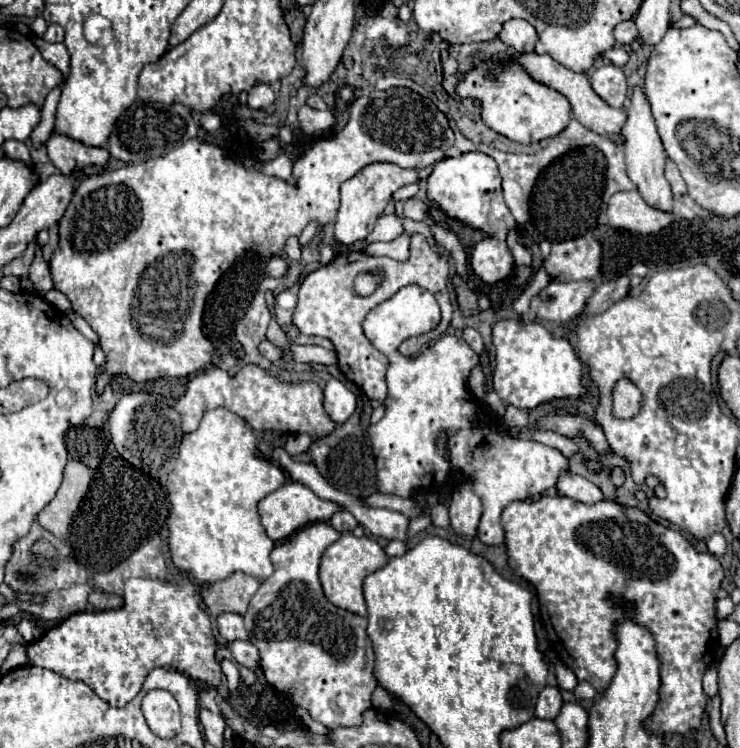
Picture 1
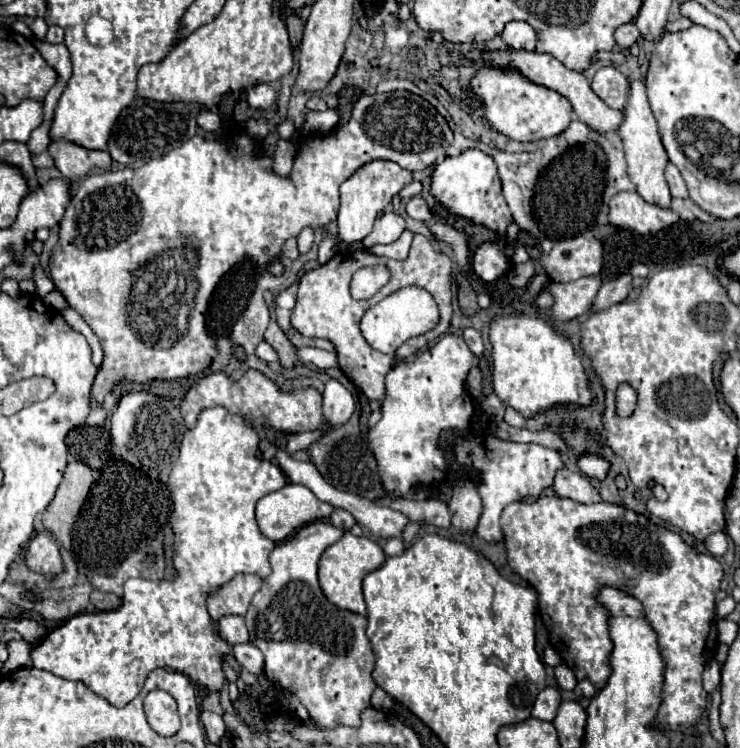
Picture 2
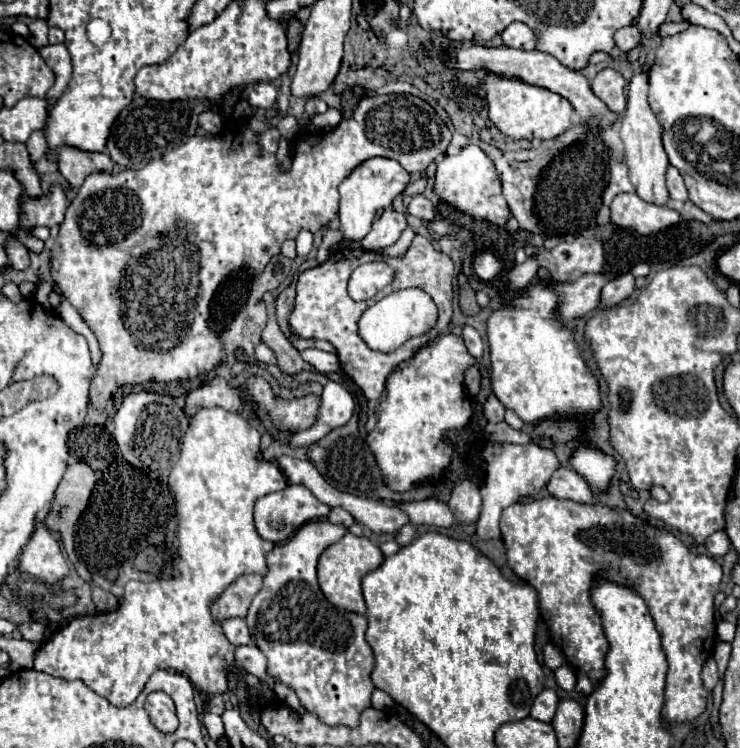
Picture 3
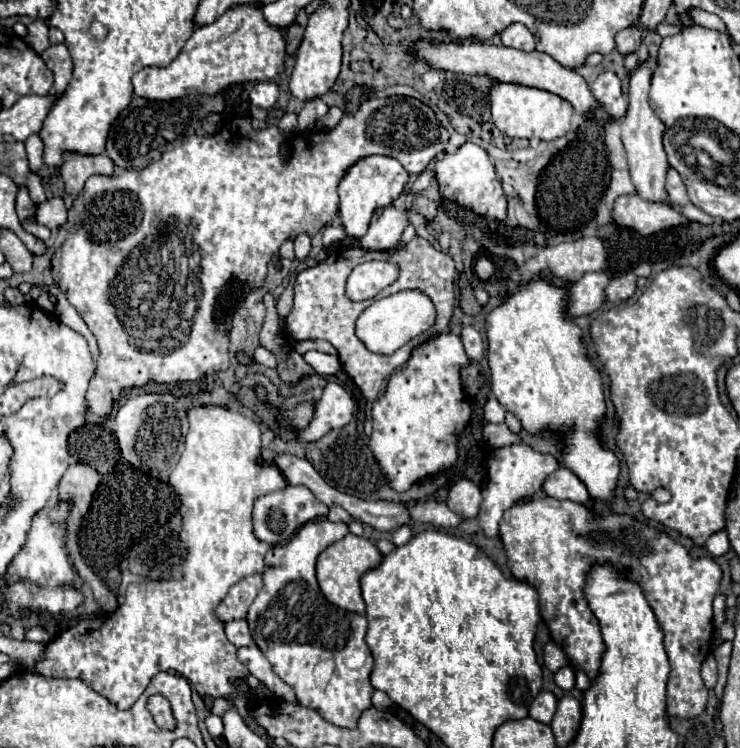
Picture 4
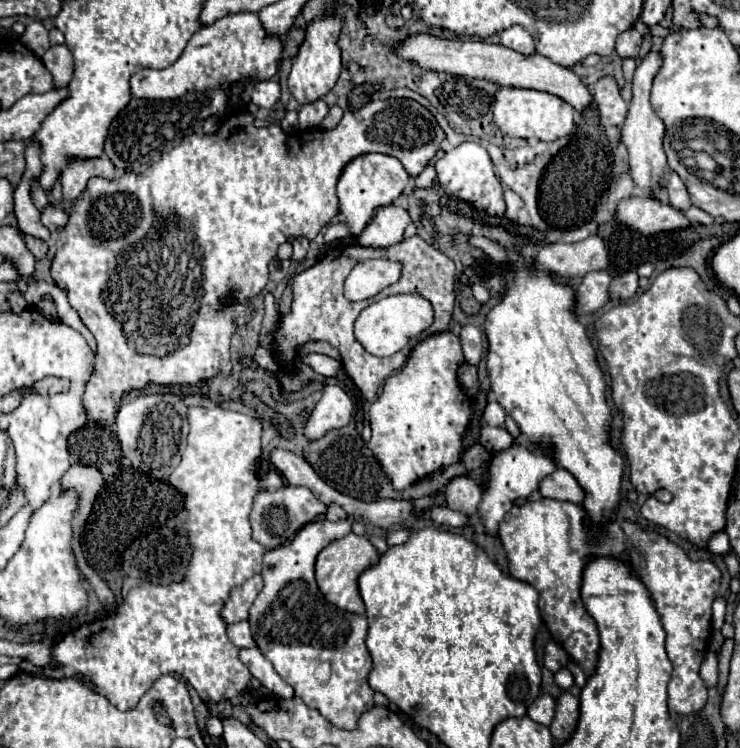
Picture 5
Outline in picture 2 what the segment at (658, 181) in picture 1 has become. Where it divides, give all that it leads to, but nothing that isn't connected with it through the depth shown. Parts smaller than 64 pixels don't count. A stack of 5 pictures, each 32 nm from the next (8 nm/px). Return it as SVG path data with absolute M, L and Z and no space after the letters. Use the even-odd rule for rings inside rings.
M636 78L636 80L630 82L630 96L628 96L628 104L626 104L626 110L624 110L624 122L618 128L618 134L624 142L628 176L632 180L632 184L636 186L638 194L650 204L668 208L670 206L670 190L668 190L668 184L666 184L666 178L664 178L668 156L666 156L662 140L660 140L656 118L654 118L650 104L646 100L644 78Z

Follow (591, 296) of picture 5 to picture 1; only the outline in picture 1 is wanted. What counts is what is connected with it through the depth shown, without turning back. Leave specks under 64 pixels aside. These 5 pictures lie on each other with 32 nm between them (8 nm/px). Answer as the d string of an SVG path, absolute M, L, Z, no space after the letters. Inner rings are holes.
M578 280L566 284L550 282L536 298L532 298L530 308L542 320L564 324L578 318L584 312L596 286L596 280ZM544 298L548 300L544 302Z

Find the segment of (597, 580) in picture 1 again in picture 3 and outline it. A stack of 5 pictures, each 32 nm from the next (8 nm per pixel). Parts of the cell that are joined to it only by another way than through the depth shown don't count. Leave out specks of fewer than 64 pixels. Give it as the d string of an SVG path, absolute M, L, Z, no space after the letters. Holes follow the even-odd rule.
M554 496L508 506L500 518L500 530L508 554L508 566L518 578L536 588L540 598L540 614L550 626L552 640L558 644L568 664L576 672L586 674L592 682L598 682L604 676L604 654L608 652L608 642L604 638L602 620L588 598L588 588L592 586L594 574L606 572L614 582L634 586L640 592L650 608L658 632L662 634L662 648L670 666L666 676L666 704L662 710L664 720L690 722L706 710L708 690L702 684L700 672L702 664L714 650L716 624L712 602L722 580L722 568L712 556L694 556L674 534L650 526L648 522L632 516L628 510L612 510L602 504L588 506L572 500L558 500Z

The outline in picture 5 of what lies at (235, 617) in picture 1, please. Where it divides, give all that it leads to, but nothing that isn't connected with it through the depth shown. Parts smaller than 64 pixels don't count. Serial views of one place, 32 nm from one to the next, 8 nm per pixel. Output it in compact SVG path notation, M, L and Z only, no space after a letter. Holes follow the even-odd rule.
M236 622L228 626L228 638L236 648L252 648L254 646L254 638L250 632L250 624L244 622Z

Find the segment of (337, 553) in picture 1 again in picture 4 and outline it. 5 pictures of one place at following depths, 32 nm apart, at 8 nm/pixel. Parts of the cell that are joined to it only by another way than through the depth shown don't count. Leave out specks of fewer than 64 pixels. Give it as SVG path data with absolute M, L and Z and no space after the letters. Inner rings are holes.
M352 532L346 534L342 540L330 544L318 556L316 578L318 578L318 584L320 584L322 594L326 596L328 602L332 602L334 606L338 606L342 610L364 614L364 600L360 596L360 576L364 572L368 572L370 568L374 568L380 560L382 560L382 554L378 552L378 548L368 538L356 536Z

